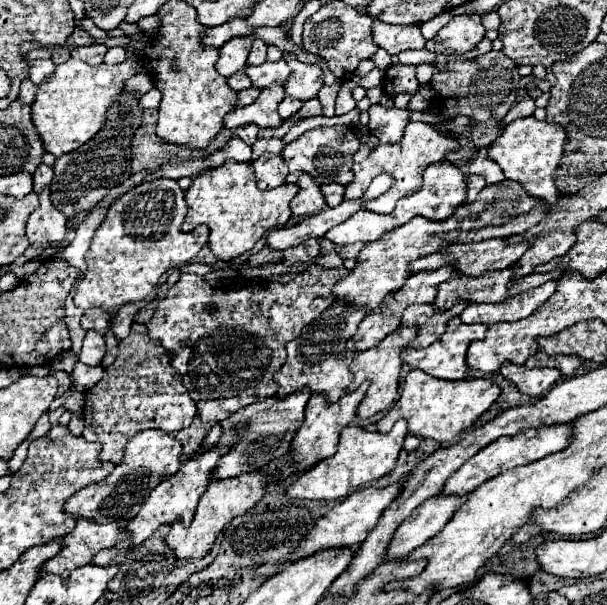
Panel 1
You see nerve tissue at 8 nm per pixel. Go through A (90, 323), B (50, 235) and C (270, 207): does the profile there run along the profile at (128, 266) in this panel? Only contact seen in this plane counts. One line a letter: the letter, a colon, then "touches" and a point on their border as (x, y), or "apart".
A: touches (97, 308)
B: apart
C: touches (186, 204)

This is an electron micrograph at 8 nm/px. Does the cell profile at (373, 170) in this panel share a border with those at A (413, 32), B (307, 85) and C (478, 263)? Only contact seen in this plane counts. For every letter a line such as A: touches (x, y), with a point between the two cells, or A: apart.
A: apart
B: apart
C: apart

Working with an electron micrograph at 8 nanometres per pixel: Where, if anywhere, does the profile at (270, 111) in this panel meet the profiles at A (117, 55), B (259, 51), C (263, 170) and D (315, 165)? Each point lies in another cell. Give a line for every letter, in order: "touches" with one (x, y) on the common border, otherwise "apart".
A: apart
B: apart
C: apart
D: apart

